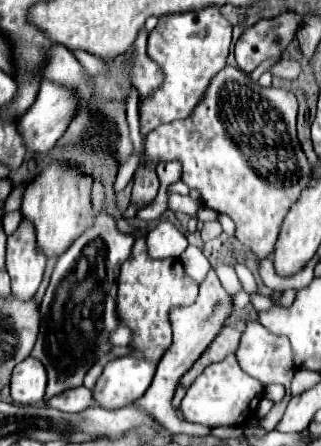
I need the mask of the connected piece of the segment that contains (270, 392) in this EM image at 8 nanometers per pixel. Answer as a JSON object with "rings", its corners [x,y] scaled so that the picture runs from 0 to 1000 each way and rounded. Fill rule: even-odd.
{"rings":[[[850,861],[826,870],[826,892],[838,892],[850,906],[869,906],[888,892],[888,870],[875,861]]]}

